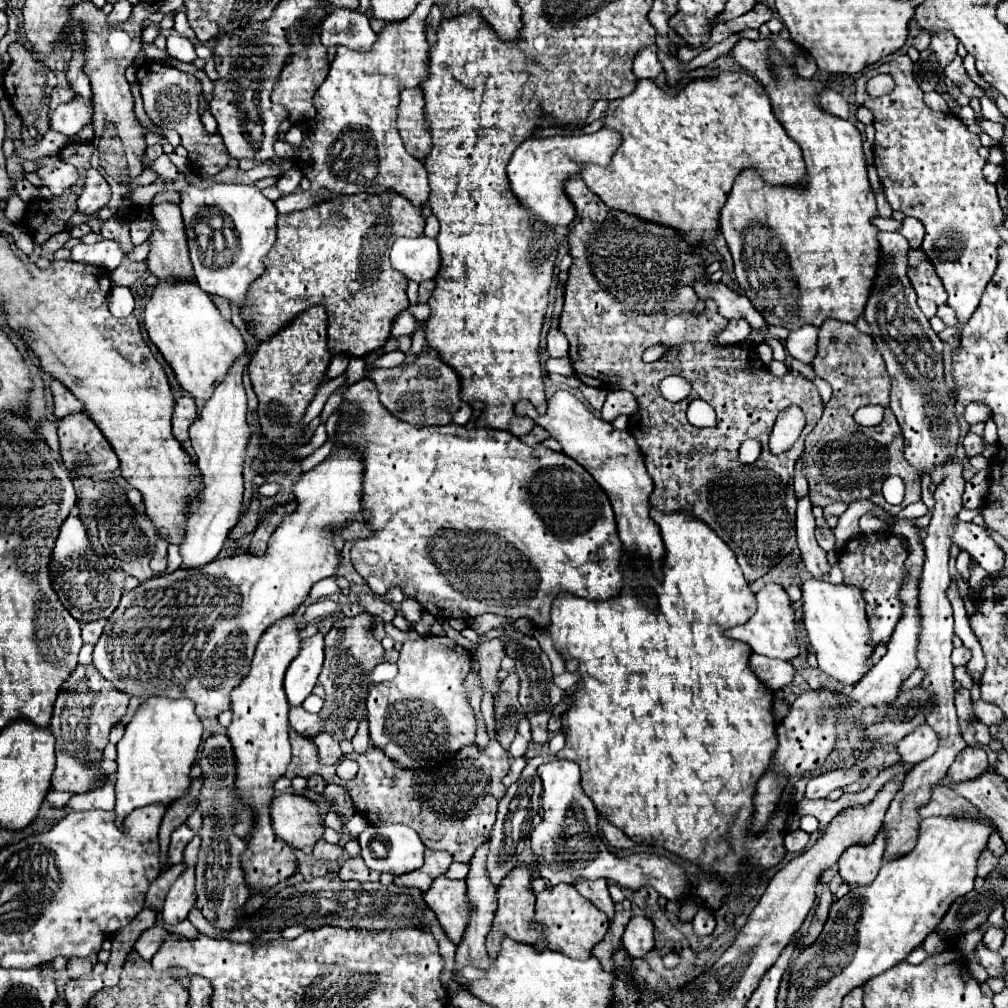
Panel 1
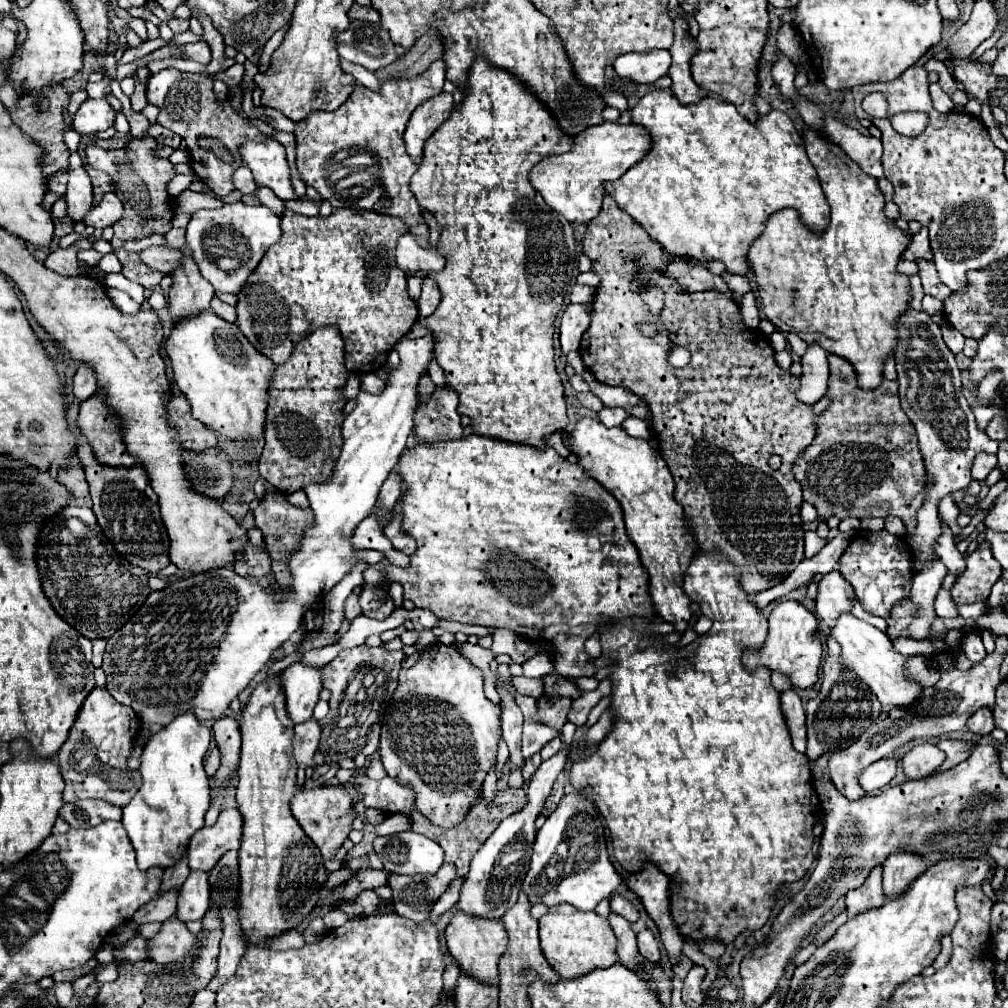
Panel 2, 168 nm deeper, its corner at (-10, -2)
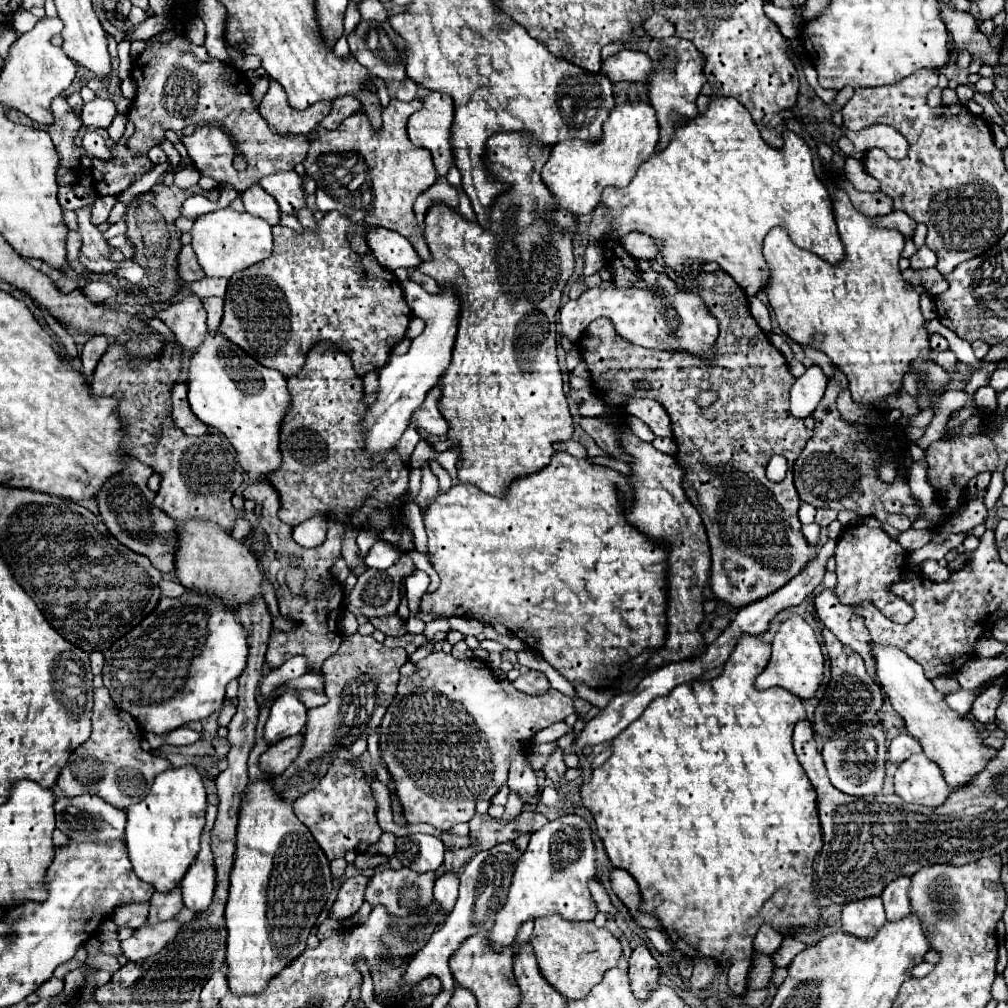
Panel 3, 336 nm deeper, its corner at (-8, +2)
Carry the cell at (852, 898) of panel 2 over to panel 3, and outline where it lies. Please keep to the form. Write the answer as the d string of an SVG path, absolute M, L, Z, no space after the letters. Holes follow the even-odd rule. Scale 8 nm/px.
M867 897L843 905L843 931L859 937L871 937L885 923L881 897Z

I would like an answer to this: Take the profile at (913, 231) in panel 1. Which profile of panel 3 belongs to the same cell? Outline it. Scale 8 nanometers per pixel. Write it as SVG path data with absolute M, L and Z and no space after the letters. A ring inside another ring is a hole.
M923 245L921 249L917 249L917 253L909 261L913 269L925 269L925 267L933 267L937 263L937 257L927 245Z

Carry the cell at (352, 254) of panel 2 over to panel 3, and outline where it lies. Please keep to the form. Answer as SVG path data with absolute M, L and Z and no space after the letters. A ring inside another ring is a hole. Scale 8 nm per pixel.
M339 211L325 213L315 229L303 229L301 233L275 225L273 227L273 253L269 259L259 261L229 279L225 295L225 315L219 331L233 339L235 345L243 347L265 367L281 371L285 377L297 375L305 363L307 351L319 341L331 341L353 361L353 369L359 377L369 371L381 369L395 343L399 343L411 319L411 309L405 303L403 289L395 281L395 275L377 263L375 255L369 251L359 255L351 249L347 235L365 235L365 225L353 225L349 217Z

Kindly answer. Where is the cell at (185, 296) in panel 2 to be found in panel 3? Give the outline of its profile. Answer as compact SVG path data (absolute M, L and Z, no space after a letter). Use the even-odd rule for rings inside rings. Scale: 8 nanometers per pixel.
M187 295L185 299L179 299L159 312L147 303L143 305L143 313L147 319L161 319L175 333L177 343L189 351L199 347L203 335L207 333L207 313L197 295Z

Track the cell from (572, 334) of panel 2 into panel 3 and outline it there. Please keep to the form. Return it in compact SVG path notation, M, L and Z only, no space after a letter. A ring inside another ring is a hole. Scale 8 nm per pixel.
M653 269L643 273L645 287L625 287L617 289L613 283L601 283L599 287L587 289L581 297L567 301L559 311L561 333L577 343L585 327L597 317L607 317L613 321L615 331L627 341L653 347L653 349L685 349L689 353L711 359L713 343L719 335L717 321L709 315L703 301L687 291L679 291L675 283Z

